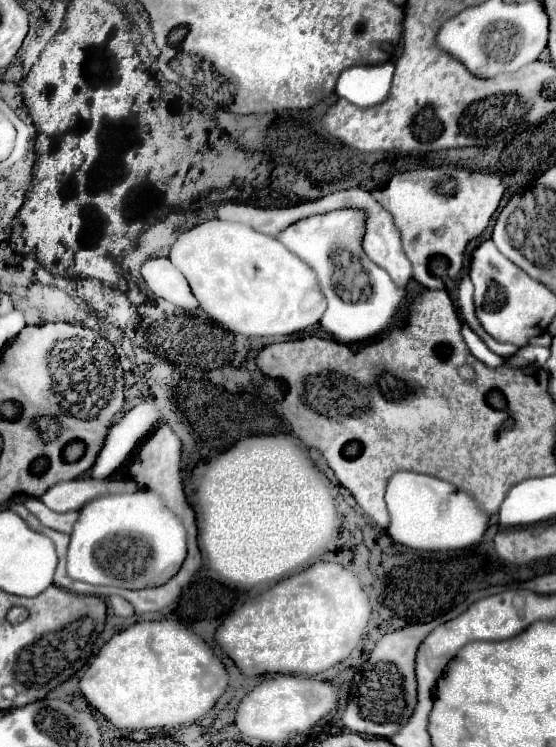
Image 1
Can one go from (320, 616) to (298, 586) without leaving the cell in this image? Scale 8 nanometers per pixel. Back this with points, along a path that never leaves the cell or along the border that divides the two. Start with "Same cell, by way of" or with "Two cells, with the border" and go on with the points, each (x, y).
Same cell, by way of (315, 597)

